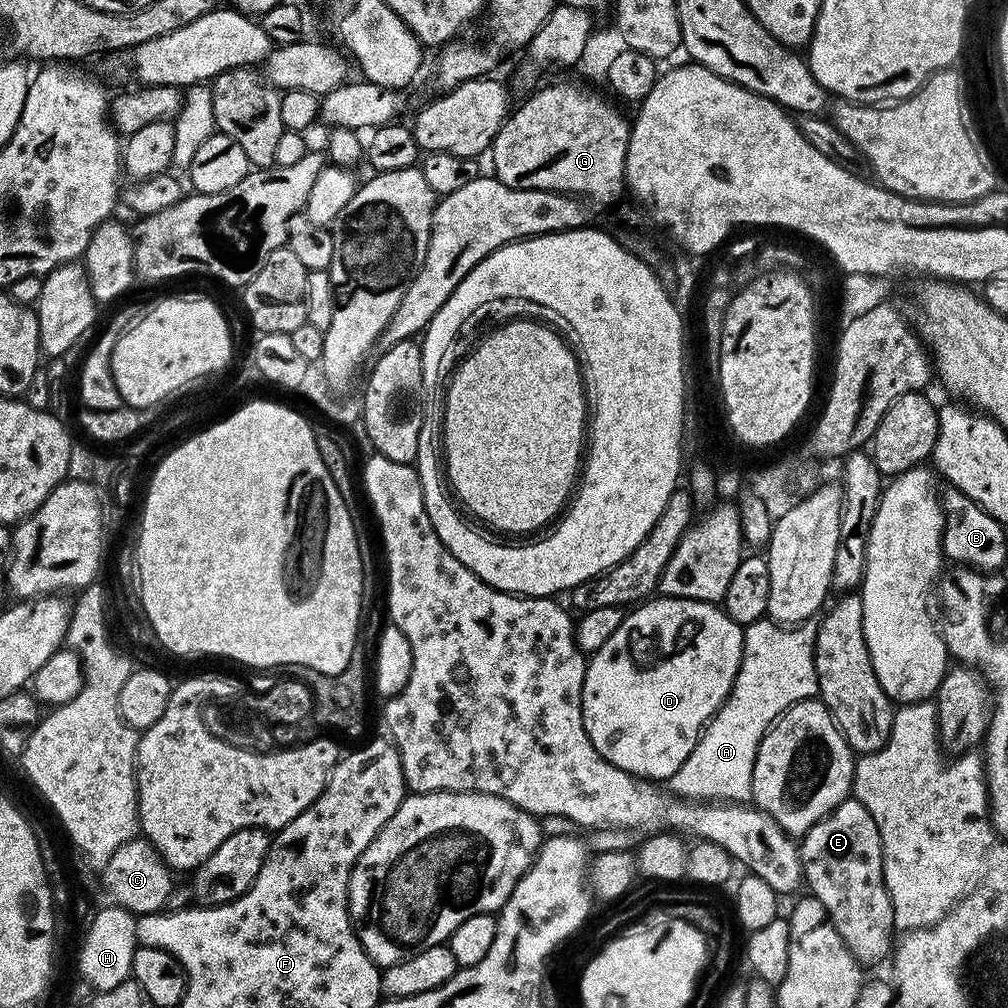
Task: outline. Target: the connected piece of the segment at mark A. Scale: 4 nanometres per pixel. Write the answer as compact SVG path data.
M771 618L756 620L744 628L742 662L734 678L734 686L724 704L708 721L694 746L690 758L678 766L670 781L675 795L697 802L748 802L752 800L751 775L754 773L755 756L769 728L776 723L788 708L803 700L813 699L819 693L816 677L816 629L812 622L792 627L776 623Z

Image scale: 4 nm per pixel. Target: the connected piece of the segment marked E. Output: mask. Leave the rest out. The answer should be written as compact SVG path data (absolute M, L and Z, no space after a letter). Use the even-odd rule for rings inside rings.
M855 798L843 800L828 816L821 818L810 830L804 833L798 844L801 858L803 883L812 887L811 895L825 907L828 920L837 928L842 942L861 966L887 961L894 948L894 910L892 899L884 885L884 851L878 834L878 826Z

